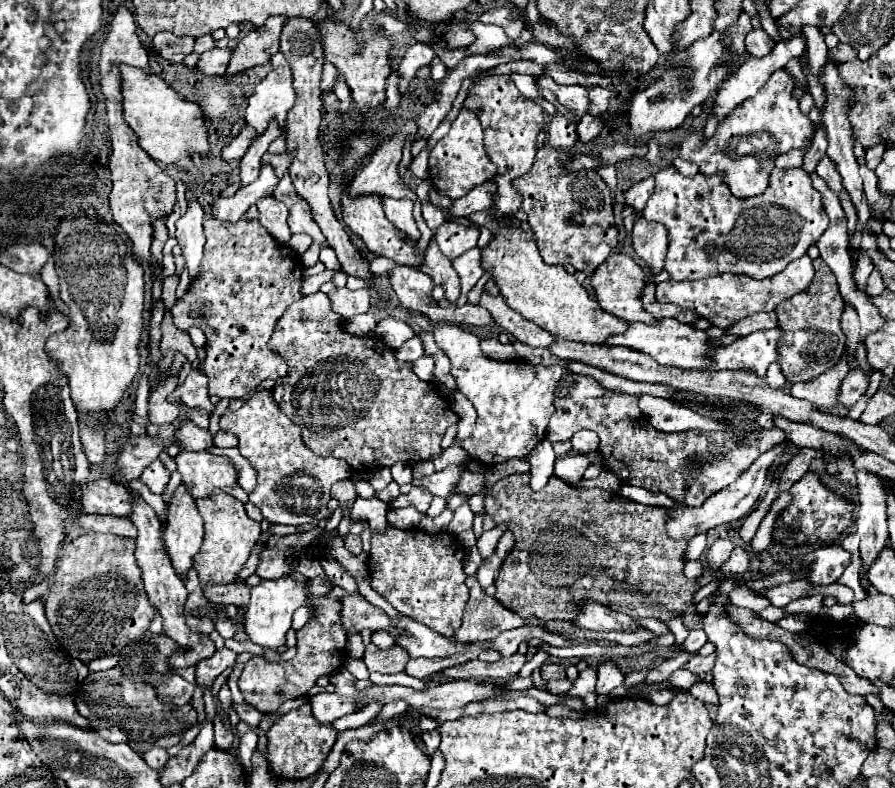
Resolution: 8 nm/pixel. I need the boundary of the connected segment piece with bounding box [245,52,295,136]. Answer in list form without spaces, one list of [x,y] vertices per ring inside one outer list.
[[[279,52],[271,58],[271,72],[257,84],[253,96],[245,108],[245,120],[261,136],[271,120],[277,120],[279,126],[285,124],[287,112],[293,106],[293,76],[287,58]]]

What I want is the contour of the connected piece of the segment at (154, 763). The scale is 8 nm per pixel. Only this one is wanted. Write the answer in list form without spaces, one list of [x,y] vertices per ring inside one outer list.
[[[155,746],[155,748],[147,750],[147,762],[149,762],[149,766],[151,766],[153,770],[161,770],[167,760],[169,760],[169,754],[167,754],[163,748]]]

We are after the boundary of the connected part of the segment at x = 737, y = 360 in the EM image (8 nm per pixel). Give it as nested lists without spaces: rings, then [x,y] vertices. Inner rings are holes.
[[[781,328],[759,330],[749,336],[735,340],[733,344],[719,348],[713,352],[715,366],[713,370],[755,370],[761,378],[765,378],[765,370],[771,360],[779,360],[779,336],[783,336]]]

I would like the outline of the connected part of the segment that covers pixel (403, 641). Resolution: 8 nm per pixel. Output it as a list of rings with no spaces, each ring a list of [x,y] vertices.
[[[403,616],[401,620],[391,620],[391,626],[397,626],[405,630],[397,638],[397,644],[403,646],[411,658],[443,658],[443,656],[453,656],[453,654],[463,654],[469,650],[471,644],[459,644],[457,638],[447,640],[445,636],[435,634],[435,630]]]

